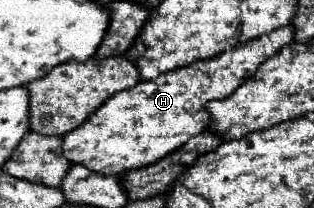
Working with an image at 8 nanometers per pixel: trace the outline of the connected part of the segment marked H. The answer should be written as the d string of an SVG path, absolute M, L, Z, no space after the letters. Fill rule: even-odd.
M293 26L277 28L211 60L197 60L185 68L165 72L157 80L145 80L125 92L113 94L79 128L63 136L59 154L73 164L83 164L105 176L117 176L165 158L207 128L209 118L203 112L207 102L233 94L269 56L293 42L293 32Z

